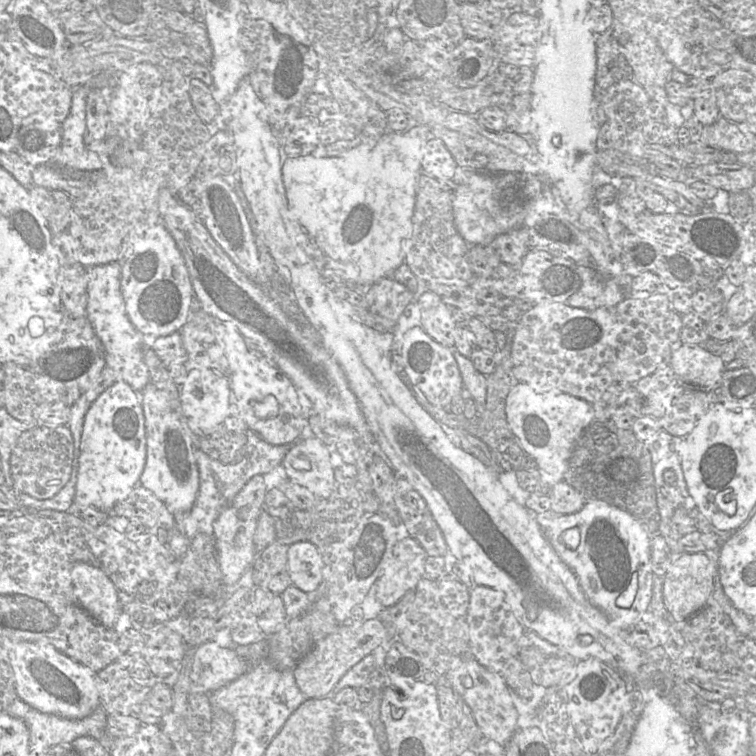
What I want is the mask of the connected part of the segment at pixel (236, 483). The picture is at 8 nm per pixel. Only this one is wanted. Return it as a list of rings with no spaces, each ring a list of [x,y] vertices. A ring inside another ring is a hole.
[[[251,428],[246,429],[248,438],[245,456],[238,463],[224,464],[209,457],[200,449],[196,449],[196,461],[199,470],[199,490],[193,506],[182,519],[182,533],[190,541],[198,533],[213,536],[213,522],[220,513],[232,502],[246,483],[255,475],[264,475],[274,467],[281,465],[293,444],[273,445]]]

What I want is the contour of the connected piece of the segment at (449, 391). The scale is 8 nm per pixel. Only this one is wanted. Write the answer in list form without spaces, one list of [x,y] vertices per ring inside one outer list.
[[[421,326],[409,329],[403,336],[402,355],[406,373],[410,381],[420,390],[433,406],[447,408],[452,399],[463,390],[463,381],[458,364],[450,350],[432,339]]]

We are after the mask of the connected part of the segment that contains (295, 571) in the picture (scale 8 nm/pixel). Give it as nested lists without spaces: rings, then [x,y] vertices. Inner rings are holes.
[[[308,541],[288,548],[288,571],[291,583],[305,593],[314,592],[323,579],[323,560],[317,547]]]

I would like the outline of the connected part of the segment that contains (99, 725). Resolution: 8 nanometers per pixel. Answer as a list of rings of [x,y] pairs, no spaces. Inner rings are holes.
[[[17,698],[9,705],[2,706],[2,709],[26,723],[30,732],[30,750],[34,748],[45,748],[45,750],[49,751],[55,745],[71,744],[76,738],[81,736],[95,738],[109,750],[109,741],[114,739],[107,736],[106,722],[108,715],[101,706],[97,707],[90,715],[80,719],[43,713],[20,698]]]

